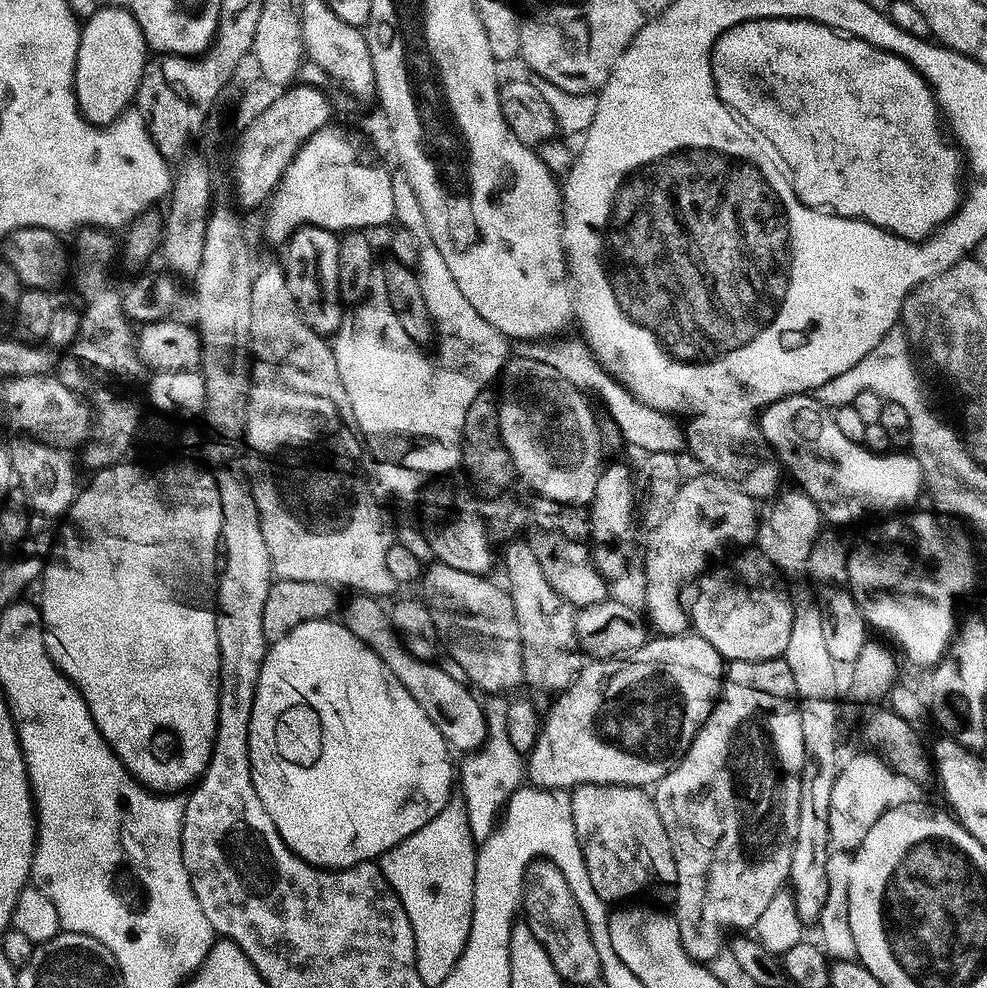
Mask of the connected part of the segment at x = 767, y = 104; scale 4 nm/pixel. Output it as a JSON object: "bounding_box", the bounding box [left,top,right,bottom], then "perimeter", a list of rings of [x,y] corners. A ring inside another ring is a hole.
{"bounding_box":[708,16,966,242],"perimeter":[[[752,16],[748,17],[748,20],[744,20],[743,22],[728,25],[728,28],[724,28],[723,31],[720,31],[719,35],[716,35],[715,40],[712,41],[712,47],[708,49],[708,59],[709,73],[714,77],[714,86],[718,90],[720,101],[722,101],[731,112],[735,112],[736,115],[744,121],[745,125],[747,125],[773,153],[775,153],[779,163],[790,173],[792,188],[798,194],[800,201],[808,208],[815,208],[821,212],[831,212],[832,215],[841,216],[847,220],[865,220],[867,224],[872,224],[875,228],[880,228],[884,232],[892,232],[894,235],[899,236],[901,240],[910,240],[913,242],[931,240],[932,237],[935,236],[941,228],[945,227],[948,221],[960,211],[962,203],[962,192],[960,196],[960,179],[963,178],[964,172],[966,176],[966,164],[962,159],[961,149],[950,139],[949,133],[942,123],[942,109],[940,105],[936,103],[936,93],[934,89],[929,86],[928,81],[925,80],[919,72],[915,72],[901,56],[895,56],[886,50],[875,48],[870,42],[865,42],[863,37],[851,33],[849,29],[839,29],[832,24],[824,24],[822,20],[808,20],[808,16]]]}

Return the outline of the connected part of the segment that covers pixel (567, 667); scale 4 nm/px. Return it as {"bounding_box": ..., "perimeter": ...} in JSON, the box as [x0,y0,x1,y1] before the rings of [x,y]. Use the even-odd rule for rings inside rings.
{"bounding_box":[504,538,586,694],"perimeter":[[[520,538],[505,550],[504,568],[508,571],[506,591],[512,597],[518,626],[522,630],[522,658],[527,687],[551,694],[564,692],[582,674],[586,663],[576,625],[578,609],[566,602],[566,598],[562,598],[550,582],[546,582],[546,574],[542,574],[542,565],[527,539]]]}

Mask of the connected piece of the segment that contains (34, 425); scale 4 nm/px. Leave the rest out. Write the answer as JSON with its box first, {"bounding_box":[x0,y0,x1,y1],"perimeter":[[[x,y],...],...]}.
{"bounding_box":[4,379,94,450],"perimeter":[[[13,379],[4,388],[4,404],[12,411],[12,420],[24,424],[29,437],[41,440],[55,448],[77,450],[92,436],[94,413],[91,407],[66,386],[55,385],[56,397],[39,379]]]}

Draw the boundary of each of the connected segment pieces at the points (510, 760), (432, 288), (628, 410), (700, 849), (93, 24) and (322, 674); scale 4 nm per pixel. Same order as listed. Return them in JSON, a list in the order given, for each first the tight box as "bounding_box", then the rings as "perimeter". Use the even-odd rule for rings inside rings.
[{"bounding_box":[458,694,526,843],"perimeter":[[[494,694],[483,703],[487,720],[488,738],[481,749],[463,757],[462,772],[458,778],[462,780],[462,802],[467,810],[473,840],[484,843],[492,836],[498,826],[500,813],[507,807],[514,793],[523,785],[526,776],[524,758],[518,754],[510,743],[507,719],[511,701],[500,694]]]},{"bounding_box":[331,250,509,500],"perimeter":[[[435,250],[429,251],[427,255],[420,261],[418,267],[418,275],[420,284],[424,288],[424,297],[428,303],[428,309],[433,320],[436,321],[436,335],[438,337],[438,345],[440,344],[440,365],[435,368],[426,357],[423,356],[421,345],[416,344],[410,334],[406,334],[406,330],[402,330],[402,322],[398,322],[398,314],[394,314],[392,304],[388,300],[388,291],[386,290],[386,282],[382,278],[378,278],[372,283],[372,293],[363,304],[355,309],[356,312],[347,317],[344,323],[340,325],[340,331],[336,333],[331,341],[332,353],[334,354],[334,362],[338,362],[338,374],[342,374],[342,386],[346,386],[346,394],[350,398],[350,406],[354,406],[354,418],[358,422],[362,439],[370,453],[371,459],[378,465],[378,479],[385,489],[393,497],[397,496],[400,500],[412,500],[421,495],[437,478],[444,478],[447,472],[458,469],[464,463],[464,431],[466,430],[466,414],[470,410],[474,398],[478,398],[478,394],[489,391],[493,387],[492,383],[501,379],[502,373],[508,366],[509,355],[509,339],[498,331],[494,326],[490,326],[490,322],[486,322],[486,318],[482,318],[482,314],[478,314],[478,310],[474,310],[474,306],[470,306],[470,302],[466,302],[466,294],[462,294],[462,290],[458,290],[458,282],[454,282],[454,274],[450,274],[450,270],[446,270],[446,262],[442,262]]]},{"bounding_box":[559,367,688,455],"perimeter":[[[604,367],[599,370],[590,370],[588,374],[570,374],[568,370],[559,372],[566,382],[570,382],[576,389],[592,395],[598,396],[606,406],[613,422],[624,436],[625,440],[641,452],[650,453],[674,453],[683,455],[688,449],[688,436],[685,427],[675,421],[673,415],[658,412],[652,407],[646,406],[641,400],[634,398]]]},{"bounding_box":[654,658,808,961],"perimeter":[[[781,658],[779,660],[771,660],[770,662],[732,662],[727,665],[722,687],[720,689],[719,699],[716,701],[716,708],[713,709],[708,721],[702,726],[702,730],[694,738],[694,742],[690,746],[690,750],[684,755],[684,759],[680,761],[678,767],[670,774],[666,774],[666,778],[662,778],[660,784],[655,785],[654,799],[656,802],[656,809],[658,810],[658,818],[662,818],[662,826],[666,826],[666,834],[670,834],[670,846],[674,850],[674,858],[677,866],[680,867],[678,874],[678,886],[676,887],[676,899],[674,901],[674,915],[680,933],[682,934],[682,942],[684,949],[688,952],[688,957],[692,960],[699,961],[700,955],[704,952],[704,947],[707,944],[720,944],[724,940],[724,935],[727,932],[736,932],[732,934],[748,934],[755,929],[756,923],[762,918],[762,914],[766,914],[766,909],[770,907],[770,902],[774,902],[774,898],[780,892],[785,891],[786,885],[789,883],[788,875],[790,874],[790,866],[794,858],[794,842],[798,838],[798,810],[802,806],[802,774],[806,766],[806,758],[808,751],[806,750],[806,738],[802,738],[802,714],[800,713],[800,697],[796,695],[796,687],[794,686],[794,674],[790,674],[790,666],[787,660]]]},{"bounding_box":[76,7,150,126],"perimeter":[[[101,7],[83,21],[76,63],[78,111],[93,126],[111,126],[133,107],[142,86],[150,49],[142,30],[125,8]]]},{"bounding_box":[250,619,454,870],"perimeter":[[[335,619],[319,620],[318,622],[306,622],[298,626],[289,636],[282,638],[277,644],[268,649],[268,657],[264,659],[262,674],[258,678],[258,694],[254,698],[254,714],[250,718],[250,766],[254,778],[254,790],[258,790],[258,798],[262,798],[262,806],[266,806],[266,814],[270,814],[274,826],[278,826],[278,834],[282,834],[282,842],[298,858],[305,860],[307,864],[313,864],[316,868],[325,870],[343,870],[353,868],[359,864],[370,864],[379,861],[390,850],[394,850],[406,838],[418,834],[422,826],[434,822],[446,806],[453,803],[452,778],[454,782],[454,770],[452,774],[453,753],[447,741],[439,733],[438,727],[430,722],[430,718],[415,702],[410,690],[398,682],[394,670],[370,650],[366,642],[354,638],[350,630],[343,623]]]}]

